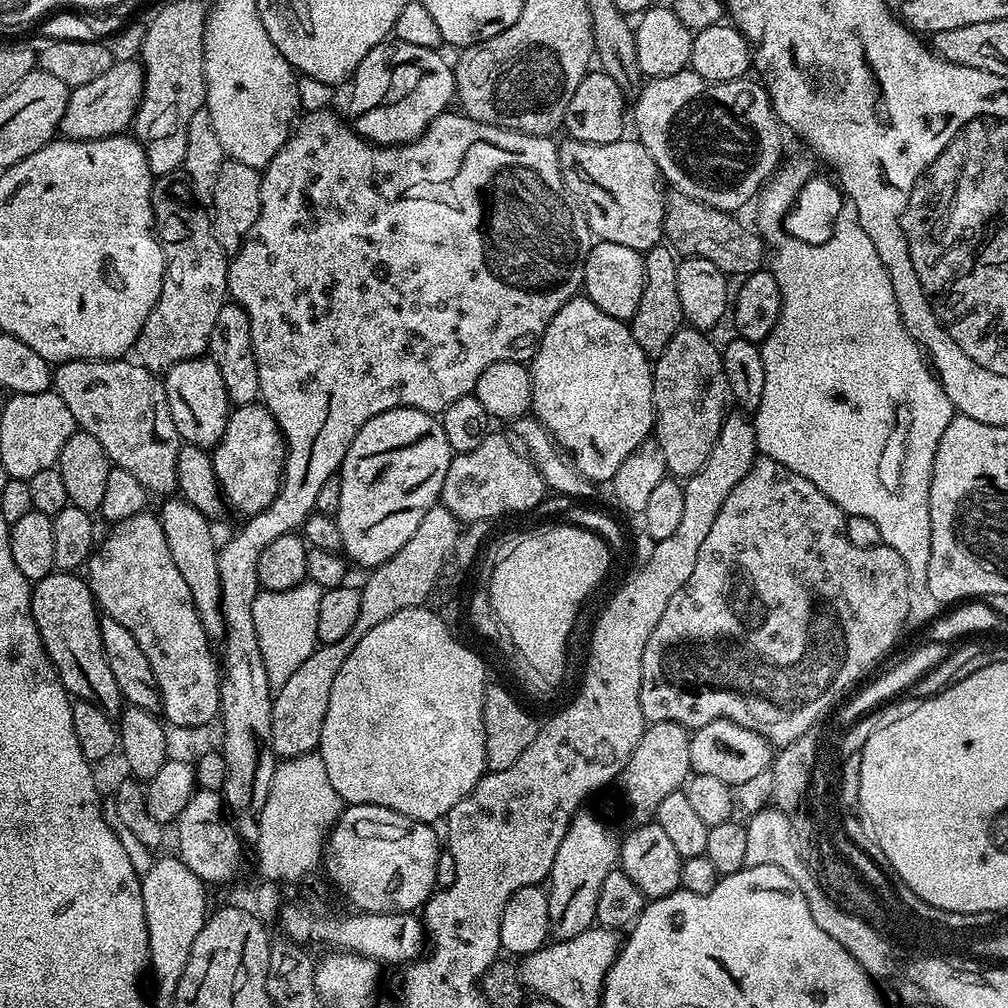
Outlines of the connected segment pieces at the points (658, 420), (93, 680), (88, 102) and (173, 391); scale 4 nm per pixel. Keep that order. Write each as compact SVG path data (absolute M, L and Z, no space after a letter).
M681 326L652 365L654 439L662 450L665 469L676 478L687 478L702 470L726 415L724 357L721 349L704 336L701 329Z
M54 570L46 578L35 581L31 590L32 617L38 626L42 646L50 662L56 665L56 673L69 697L87 698L107 716L119 717L126 701L118 690L118 682L114 682L110 662L106 662L106 650L102 650L101 613L88 589L87 579L76 572Z
M117 60L110 66L110 70L106 70L106 74L101 74L99 78L94 78L91 82L86 82L86 86L78 86L71 89L66 102L66 114L62 114L62 122L60 123L60 132L70 140L101 140L107 136L118 136L129 131L130 125L135 121L136 112L140 108L140 98L144 94L144 69L136 60Z
M205 354L178 362L163 373L162 379L170 414L181 441L205 450L215 448L226 430L230 405L226 388L222 386L222 374L218 374L218 366L212 357Z

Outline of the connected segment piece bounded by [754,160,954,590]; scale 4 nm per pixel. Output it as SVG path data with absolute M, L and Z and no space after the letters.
M792 160L781 163L780 167L770 176L764 187L758 193L760 200L760 228L759 235L765 245L770 249L770 271L778 282L778 290L782 294L782 310L778 314L778 322L774 330L759 345L764 371L764 385L762 386L762 402L754 413L754 427L756 430L756 446L760 456L769 456L774 462L786 466L786 470L794 470L794 474L802 474L806 482L814 482L830 502L834 502L848 516L861 516L870 518L874 526L878 526L878 534L883 543L889 544L898 550L902 562L906 562L906 570L910 574L913 589L920 590L927 585L928 571L930 570L930 478L932 477L932 463L934 454L938 450L938 442L942 442L942 434L946 426L950 426L954 409L950 398L946 398L946 390L942 390L940 381L934 378L933 369L926 361L925 355L915 338L908 332L907 326L902 322L898 302L894 294L894 286L890 282L890 274L878 258L878 250L874 250L874 242L870 242L870 234L862 230L862 222L858 218L858 210L846 202L842 210L838 210L838 222L832 231L832 237L821 244L807 244L795 240L784 231L784 217L792 208L792 203L798 198L802 186L814 174L804 160Z

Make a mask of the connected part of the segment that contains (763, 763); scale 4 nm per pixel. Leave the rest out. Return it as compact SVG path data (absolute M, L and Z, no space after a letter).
M715 720L695 729L690 736L692 772L710 774L722 782L737 786L769 770L774 755L773 745L754 730L746 730L729 720Z

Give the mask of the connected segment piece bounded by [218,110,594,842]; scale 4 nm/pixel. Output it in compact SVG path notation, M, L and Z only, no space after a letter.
M332 110L310 112L301 115L299 119L297 119L287 142L282 146L282 150L278 150L278 154L274 154L274 158L270 158L268 165L262 169L258 218L254 222L254 226L246 234L246 238L242 242L242 246L228 261L228 296L230 297L231 303L239 306L239 308L244 310L250 318L250 338L252 339L252 345L254 346L254 358L256 359L256 365L258 366L258 382L260 383L259 399L262 401L264 407L270 410L270 414L274 418L274 422L280 427L281 432L284 433L284 446L286 449L286 455L284 457L284 477L282 478L280 489L274 498L274 502L270 502L270 506L266 506L266 510L262 510L256 516L247 517L247 519L243 521L245 524L242 525L241 528L225 542L225 544L223 541L218 548L218 578L220 579L220 585L222 586L220 605L222 606L222 618L224 619L224 634L222 637L222 643L224 643L224 660L222 656L220 710L218 713L219 723L224 723L224 745L222 745L222 751L226 758L226 782L224 783L222 795L224 797L225 805L230 809L231 819L234 821L239 835L248 842L255 841L256 821L260 819L262 806L266 806L266 794L270 794L270 782L274 778L274 770L278 763L278 758L274 753L272 753L272 745L268 742L268 739L270 738L270 718L272 717L272 697L274 695L274 690L268 684L268 679L266 678L266 662L262 662L262 650L258 650L258 634L254 630L254 598L262 590L260 587L260 579L258 578L258 562L260 561L262 550L266 550L266 546L270 546L270 542L274 542L274 538L282 538L282 534L286 534L287 532L295 533L297 530L303 529L306 518L316 512L318 490L322 490L322 486L325 484L326 478L330 478L339 473L340 464L346 458L346 450L350 450L350 442L354 442L354 438L358 434L358 430L362 430L362 426L366 426L366 422L370 422L370 418L372 416L377 416L386 410L394 410L395 408L417 408L423 412L443 414L446 410L446 406L450 406L450 402L458 402L458 398L470 396L475 393L478 378L482 374L482 370L486 370L486 366L490 366L494 362L506 362L507 360L519 360L521 362L531 361L532 357L536 355L536 349L540 346L540 339L544 337L544 331L550 322L550 318L554 318L554 314L558 314L560 307L581 291L584 283L584 263L588 257L589 250L592 249L594 237L592 231L588 228L588 223L584 217L583 210L581 210L579 204L569 196L566 186L562 182L562 170L560 169L558 154L556 153L556 149L558 147L557 141L553 139L552 136L531 136L525 132L511 132L508 128L495 128L489 124L483 124L477 120L471 120L469 116L465 116L459 111L456 111L456 113L455 111L456 110L449 110L441 114L438 118L434 118L430 122L430 126L420 135L420 137L417 138L417 140L411 140L408 144L389 144L387 146L372 144L369 140L363 140L358 133L352 131L351 127L349 127L343 119L340 121L339 118L332 113Z

